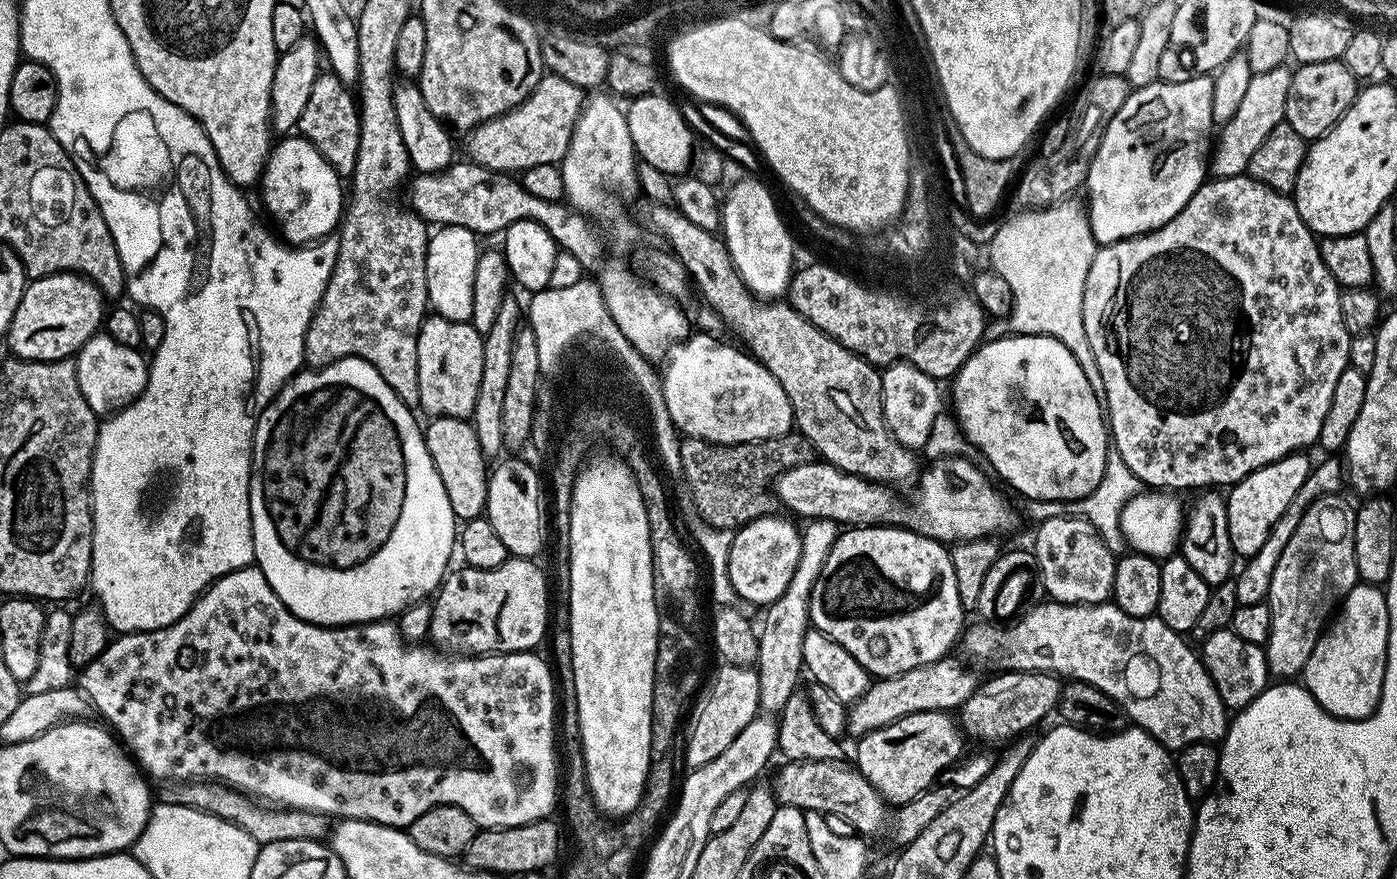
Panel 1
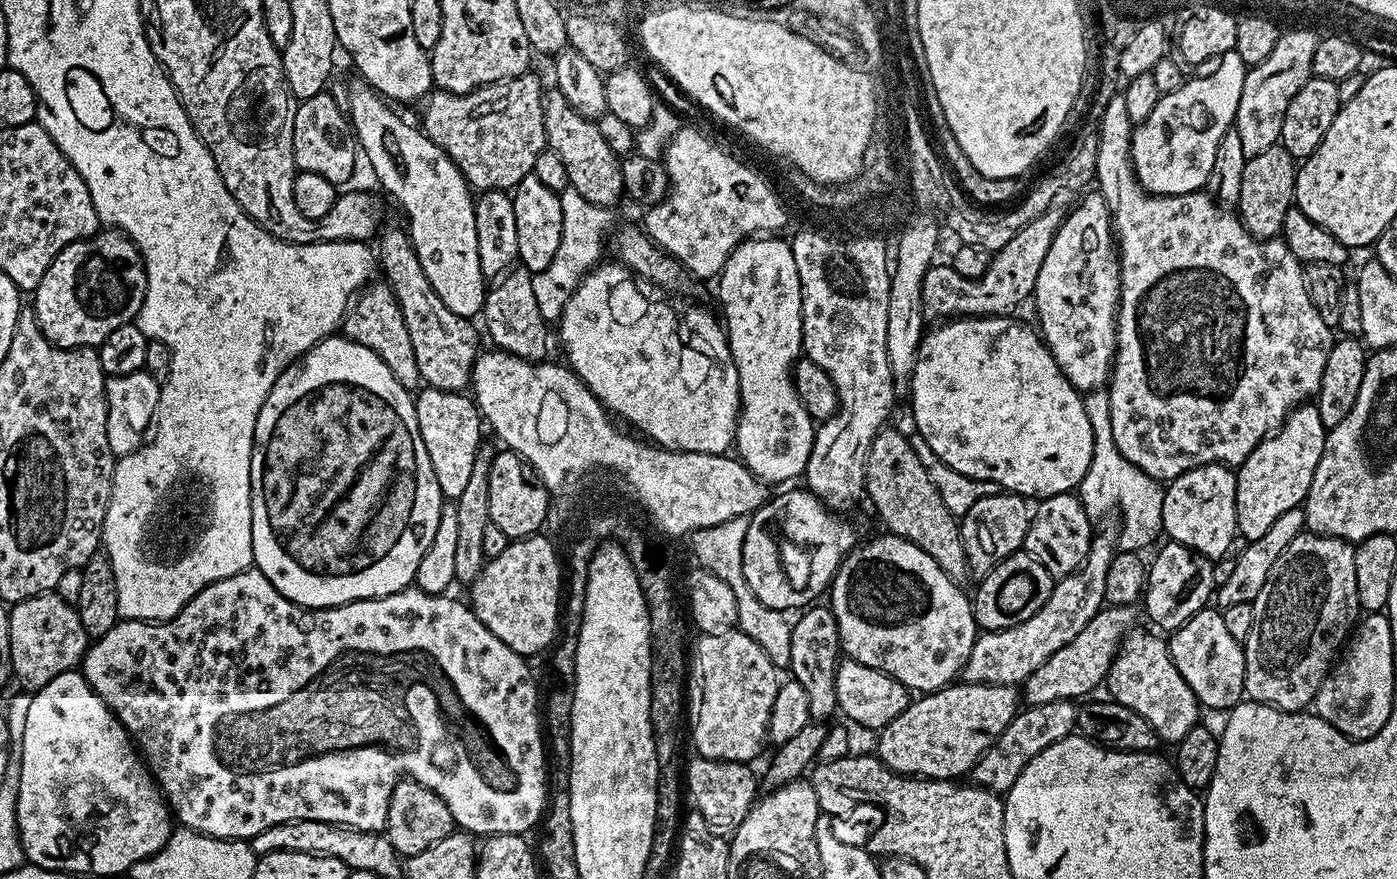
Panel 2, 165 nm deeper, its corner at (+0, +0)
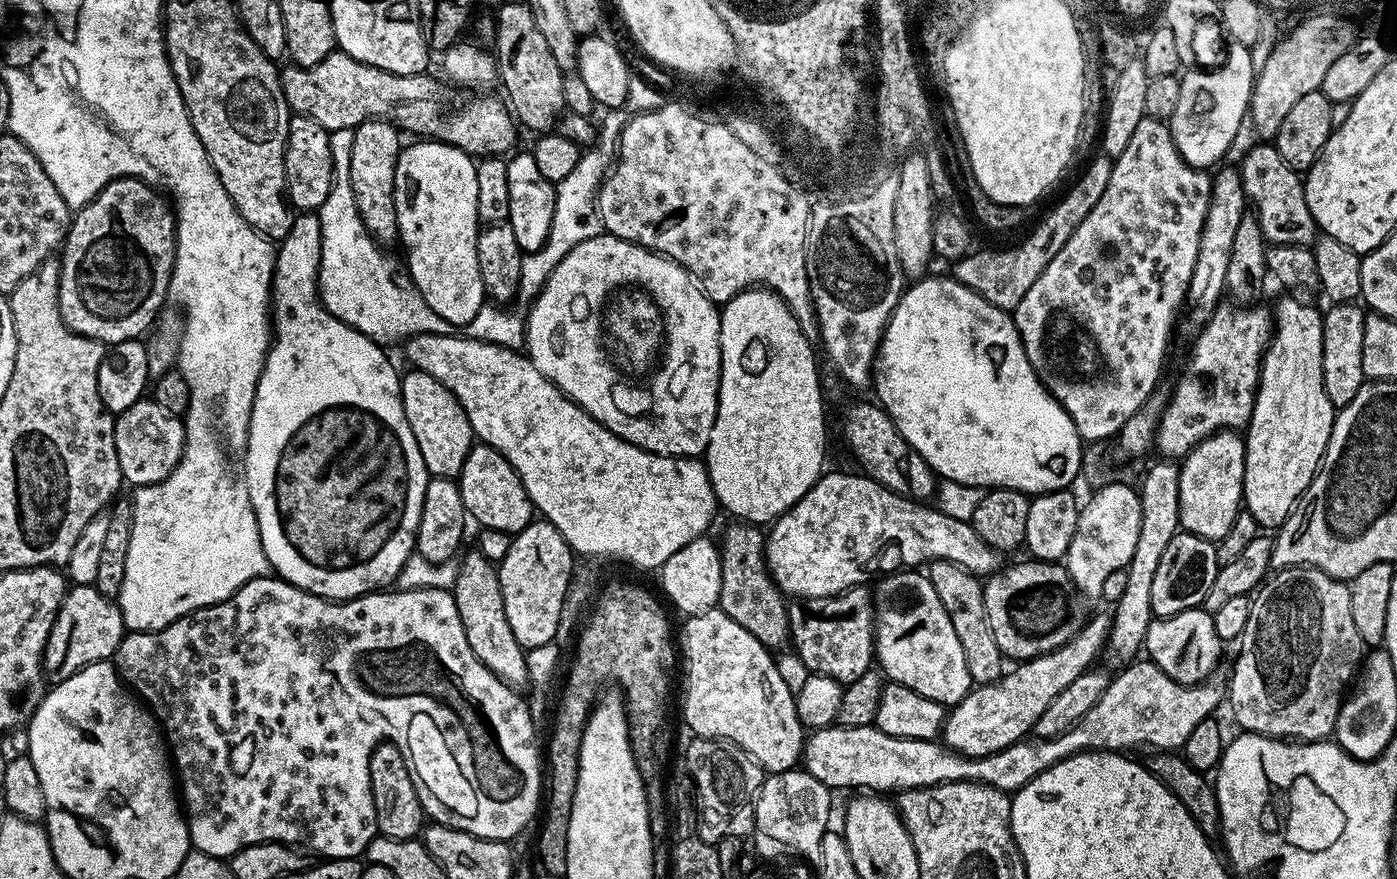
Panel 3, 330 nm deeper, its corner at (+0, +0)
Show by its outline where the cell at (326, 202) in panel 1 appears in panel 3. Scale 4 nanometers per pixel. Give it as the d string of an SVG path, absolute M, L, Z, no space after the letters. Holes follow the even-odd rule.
M300 212L293 215L290 234L279 241L276 253L276 271L272 274L272 298L270 301L270 320L274 325L274 339L264 359L264 369L256 387L256 397L252 407L252 417L248 427L248 442L244 456L243 483L248 489L248 501L258 522L262 538L262 550L266 550L271 571L288 584L298 586L315 596L326 600L354 600L368 592L384 590L395 581L404 563L414 555L416 531L422 514L422 498L429 482L428 467L422 462L422 450L414 442L414 430L406 422L404 403L400 397L401 373L396 373L394 365L388 361L383 347L375 344L369 336L364 336L348 324L326 311L320 302L318 281L320 279L320 255L322 254L322 226L316 212Z

